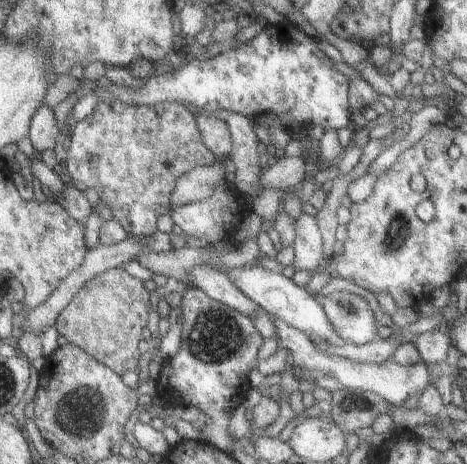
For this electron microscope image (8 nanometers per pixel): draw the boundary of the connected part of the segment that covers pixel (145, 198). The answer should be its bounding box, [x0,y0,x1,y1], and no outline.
[64,88,216,236]

